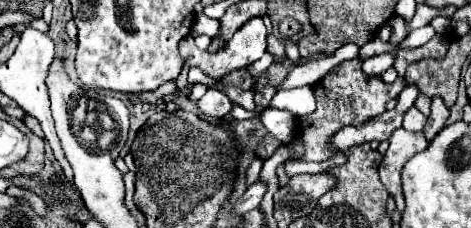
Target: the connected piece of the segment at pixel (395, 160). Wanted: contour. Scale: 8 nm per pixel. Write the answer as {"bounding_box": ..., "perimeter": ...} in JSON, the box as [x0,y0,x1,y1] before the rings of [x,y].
{"bounding_box":[378,127,428,211],"perimeter":[[[400,127],[400,131],[396,131],[390,137],[390,147],[386,151],[386,155],[380,161],[378,173],[380,173],[380,181],[382,185],[388,189],[388,193],[394,197],[398,211],[404,211],[404,197],[402,197],[402,181],[400,181],[400,173],[402,167],[406,165],[406,161],[424,151],[428,145],[428,141],[424,139],[422,133],[412,133]]]}

